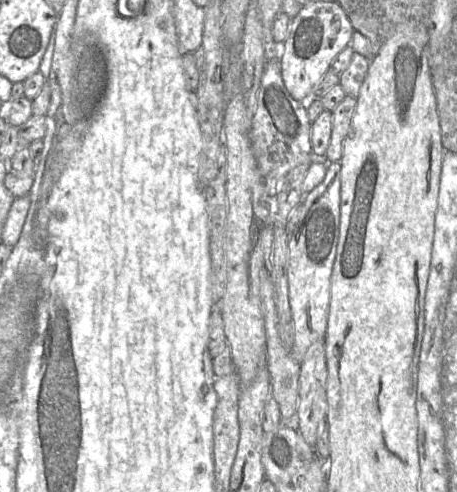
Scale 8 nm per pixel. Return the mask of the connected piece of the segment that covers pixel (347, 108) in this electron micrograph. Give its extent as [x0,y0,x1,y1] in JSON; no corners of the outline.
[326,96,356,162]

